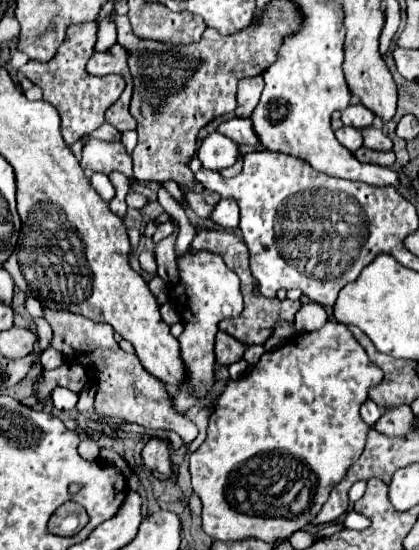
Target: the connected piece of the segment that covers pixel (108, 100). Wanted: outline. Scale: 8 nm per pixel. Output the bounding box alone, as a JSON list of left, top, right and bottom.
[20,23,124,145]

